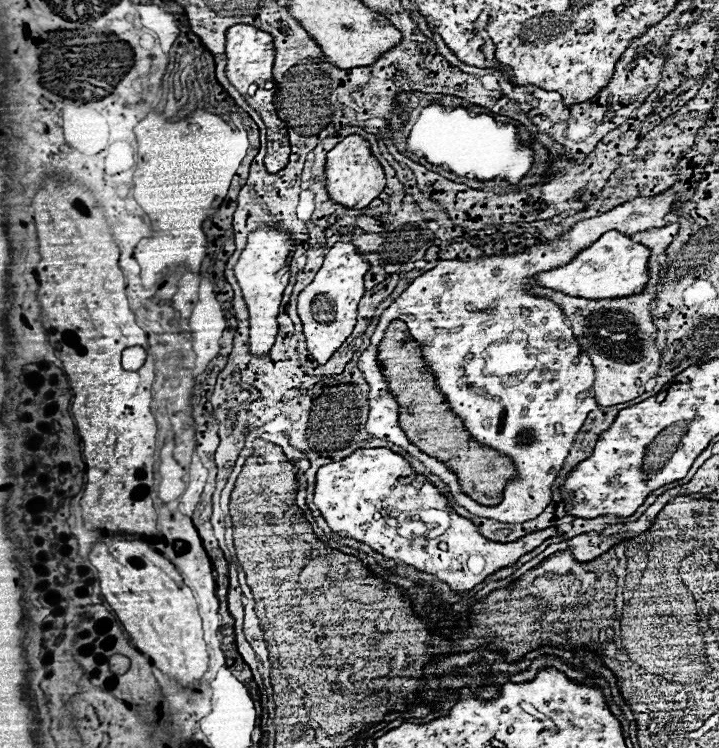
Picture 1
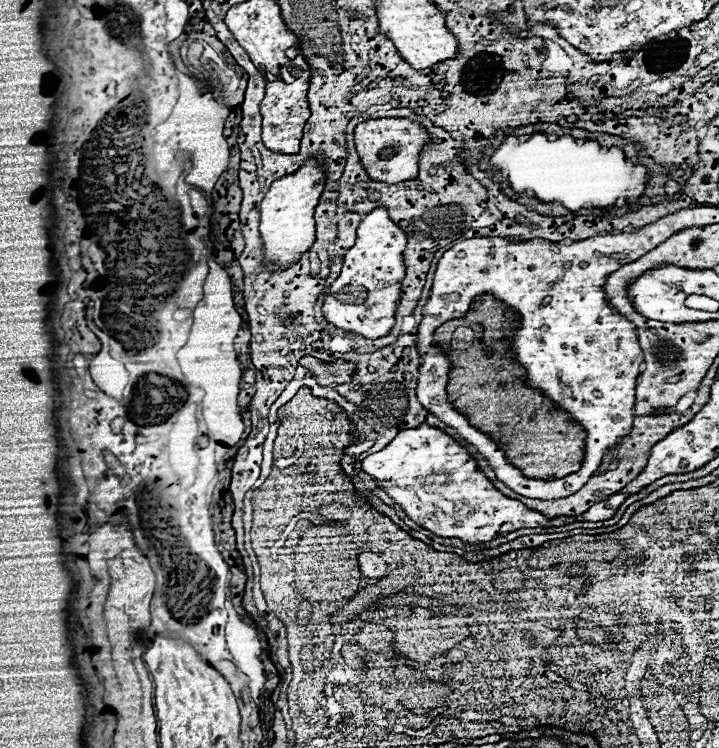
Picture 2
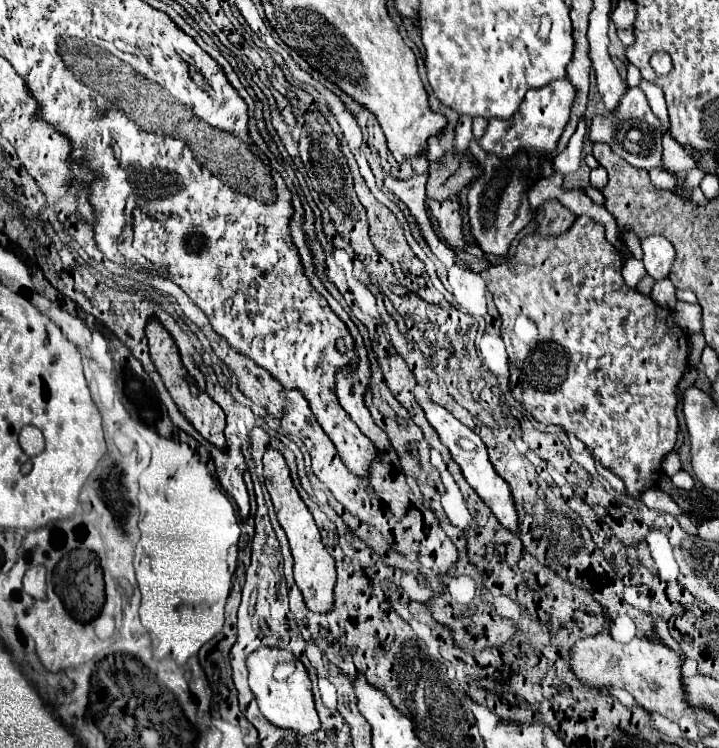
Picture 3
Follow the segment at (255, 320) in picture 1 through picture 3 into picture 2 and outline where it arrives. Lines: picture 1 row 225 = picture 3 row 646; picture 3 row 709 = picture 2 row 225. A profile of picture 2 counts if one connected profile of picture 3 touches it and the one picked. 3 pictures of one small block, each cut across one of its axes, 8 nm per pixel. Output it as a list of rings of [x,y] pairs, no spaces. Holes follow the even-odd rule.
[[[306,160],[296,174],[276,180],[260,204],[260,238],[264,242],[264,264],[284,270],[300,262],[300,256],[314,244],[314,208],[324,190],[326,174],[316,160]]]

